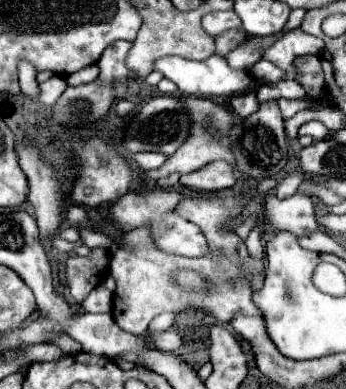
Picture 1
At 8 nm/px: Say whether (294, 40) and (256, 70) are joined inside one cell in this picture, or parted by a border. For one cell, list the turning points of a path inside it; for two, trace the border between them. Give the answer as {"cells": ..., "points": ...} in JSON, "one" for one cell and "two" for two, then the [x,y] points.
{"cells":"two","points":[[262,58],[266,59],[267,61],[270,61],[271,63],[274,63],[277,67],[280,67],[286,73],[286,78]]}

